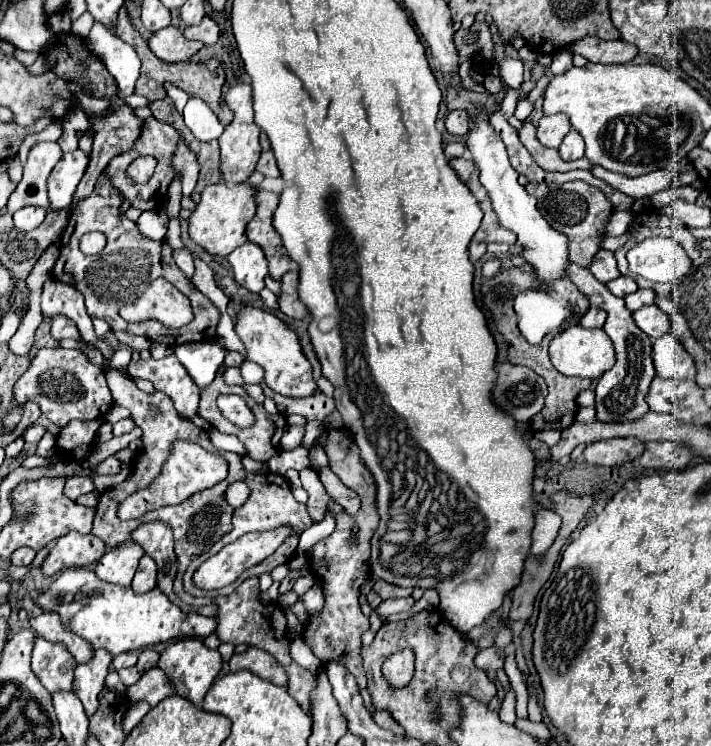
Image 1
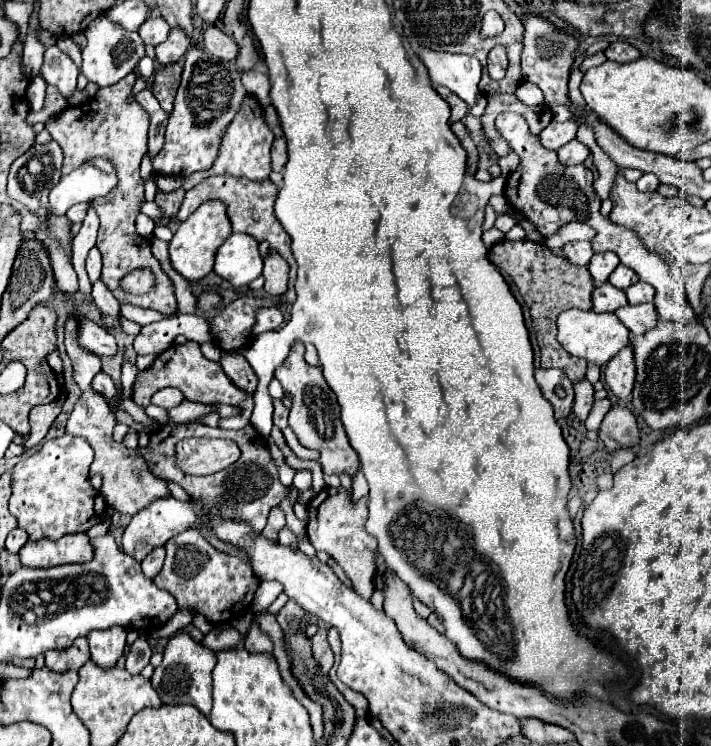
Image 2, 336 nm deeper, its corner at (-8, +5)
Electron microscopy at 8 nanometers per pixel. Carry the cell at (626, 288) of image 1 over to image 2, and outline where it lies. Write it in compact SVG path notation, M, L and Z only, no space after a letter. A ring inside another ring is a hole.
M620 264L620 266L610 274L608 282L610 282L612 286L620 288L620 290L626 290L626 288L632 286L634 282L638 282L638 276L636 276L636 272L632 272L630 268L626 268L626 266Z

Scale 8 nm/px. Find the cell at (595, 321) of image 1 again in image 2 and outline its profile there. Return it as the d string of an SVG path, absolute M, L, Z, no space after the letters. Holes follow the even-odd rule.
M608 282L598 284L592 294L592 310L594 312L616 312L618 308L626 306L626 294L618 288L612 288Z

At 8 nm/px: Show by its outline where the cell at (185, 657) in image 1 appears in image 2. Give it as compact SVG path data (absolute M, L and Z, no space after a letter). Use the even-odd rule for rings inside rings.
M178 632L174 634L166 648L164 648L164 660L154 670L150 682L156 688L162 704L192 704L202 714L210 714L212 708L212 668L216 666L216 652L196 642L190 634Z

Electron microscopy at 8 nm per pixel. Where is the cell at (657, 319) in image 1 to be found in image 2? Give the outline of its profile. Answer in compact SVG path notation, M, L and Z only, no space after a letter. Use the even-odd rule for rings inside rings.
M640 304L640 306L624 306L620 310L614 312L622 324L628 326L628 330L632 332L632 336L642 336L644 332L652 330L658 322L658 314L656 314L656 306L654 304Z

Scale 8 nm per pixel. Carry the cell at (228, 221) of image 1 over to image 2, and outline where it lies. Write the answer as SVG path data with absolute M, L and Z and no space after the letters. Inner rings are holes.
M208 200L196 208L196 212L180 224L174 238L170 240L170 260L176 272L180 272L186 280L196 282L202 280L208 272L212 272L214 256L220 244L232 234L232 224L228 218L228 208L222 200Z

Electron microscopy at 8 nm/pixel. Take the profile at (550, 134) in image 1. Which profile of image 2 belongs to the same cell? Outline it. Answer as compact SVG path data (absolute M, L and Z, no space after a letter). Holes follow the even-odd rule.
M550 122L544 132L540 132L540 142L550 148L550 150L558 150L560 146L568 144L570 140L576 138L578 132L578 124L576 122Z

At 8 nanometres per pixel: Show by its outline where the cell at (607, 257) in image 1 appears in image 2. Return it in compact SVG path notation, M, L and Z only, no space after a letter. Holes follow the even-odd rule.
M604 252L604 254L594 254L590 264L588 264L588 270L590 274L594 276L596 282L606 282L608 276L614 272L614 268L620 264L618 256L612 254L612 252Z

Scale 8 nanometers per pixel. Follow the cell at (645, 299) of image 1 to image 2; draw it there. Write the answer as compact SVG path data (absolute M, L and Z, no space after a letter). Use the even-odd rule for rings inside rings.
M636 282L630 288L626 288L624 292L626 292L630 304L642 304L642 302L652 302L654 300L654 288L646 282Z

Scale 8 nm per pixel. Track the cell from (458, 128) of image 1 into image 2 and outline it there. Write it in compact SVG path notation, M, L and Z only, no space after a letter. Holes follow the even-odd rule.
M436 88L436 92L450 104L450 110L452 110L452 116L450 116L450 122L460 122L462 118L468 116L468 106L454 94L454 92L448 92L448 88Z

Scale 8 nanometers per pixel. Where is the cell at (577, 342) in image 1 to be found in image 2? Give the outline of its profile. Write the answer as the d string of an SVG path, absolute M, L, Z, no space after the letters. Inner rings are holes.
M564 310L558 316L558 342L562 348L576 356L584 358L596 366L604 366L628 344L628 328L616 318L616 314L596 314L594 310Z

